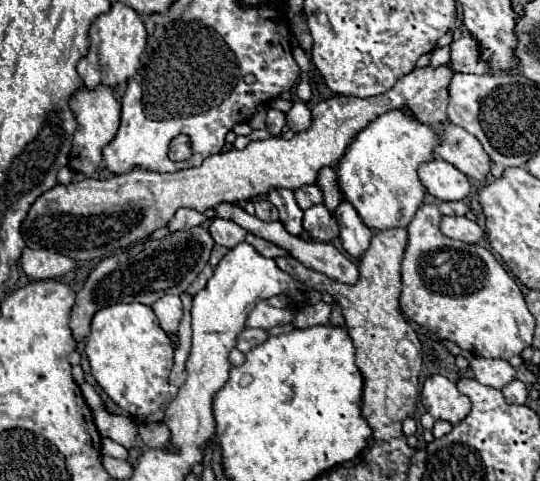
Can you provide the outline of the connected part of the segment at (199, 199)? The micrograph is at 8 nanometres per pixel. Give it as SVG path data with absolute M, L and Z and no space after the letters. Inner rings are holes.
M447 65L437 69L423 67L413 69L401 77L389 91L377 97L349 97L335 95L313 107L313 123L309 129L295 133L293 139L271 137L265 141L251 141L245 149L231 149L227 153L211 155L201 167L181 169L175 173L153 173L147 169L133 169L125 175L113 175L109 179L83 179L67 187L55 185L45 191L29 209L21 233L29 249L49 249L67 255L75 261L109 257L115 249L131 247L137 241L147 239L155 229L161 229L173 219L181 207L205 213L219 203L247 201L257 195L267 195L275 187L295 191L303 185L317 181L317 173L323 167L337 167L347 145L355 135L375 121L379 115L403 107L411 111L419 123L439 125L447 119L447 87L453 71Z

